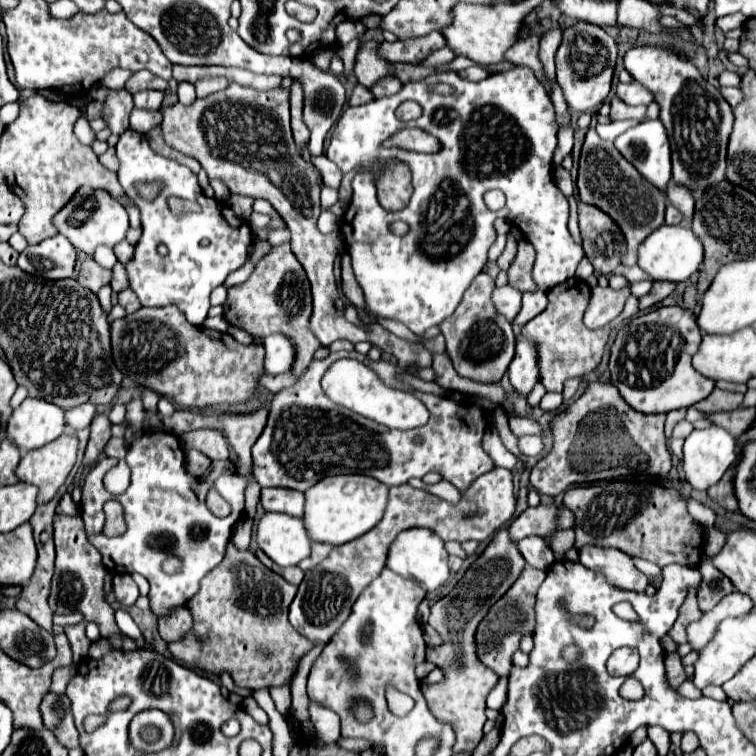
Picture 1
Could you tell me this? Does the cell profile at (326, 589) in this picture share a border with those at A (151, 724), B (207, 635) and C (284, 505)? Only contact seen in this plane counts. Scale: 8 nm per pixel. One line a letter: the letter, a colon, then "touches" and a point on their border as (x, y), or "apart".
A: apart
B: touches (291, 623)
C: apart

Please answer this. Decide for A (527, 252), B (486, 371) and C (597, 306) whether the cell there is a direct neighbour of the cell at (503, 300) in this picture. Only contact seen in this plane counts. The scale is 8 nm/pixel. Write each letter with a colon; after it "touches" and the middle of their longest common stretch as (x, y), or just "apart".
A: touches (515, 287)
B: touches (497, 309)
C: apart

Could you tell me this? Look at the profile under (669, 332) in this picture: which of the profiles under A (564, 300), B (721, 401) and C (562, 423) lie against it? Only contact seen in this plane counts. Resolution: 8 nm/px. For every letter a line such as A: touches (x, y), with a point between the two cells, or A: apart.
A: touches (629, 319)
B: touches (705, 397)
C: touches (631, 406)

